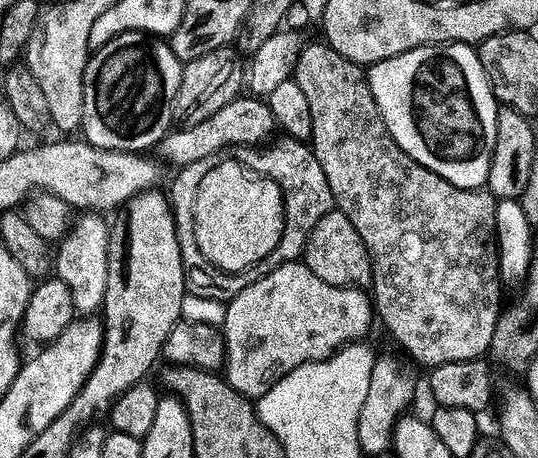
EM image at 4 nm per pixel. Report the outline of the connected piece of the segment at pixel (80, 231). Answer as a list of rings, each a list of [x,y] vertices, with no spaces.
[[[82,214],[62,240],[56,252],[56,276],[70,288],[75,300],[75,310],[82,318],[93,317],[103,311],[108,290],[108,258],[110,257],[111,225],[106,225],[101,215]]]

